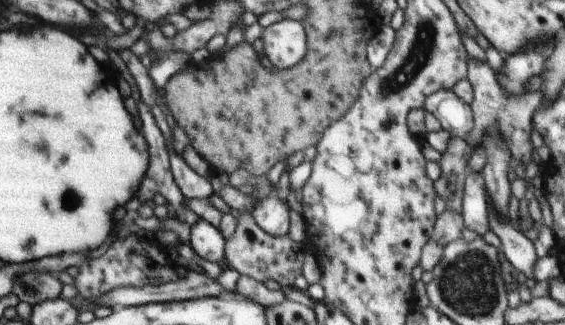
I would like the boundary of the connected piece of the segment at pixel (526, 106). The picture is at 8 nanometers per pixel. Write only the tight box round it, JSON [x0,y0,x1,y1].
[466,57,543,166]

